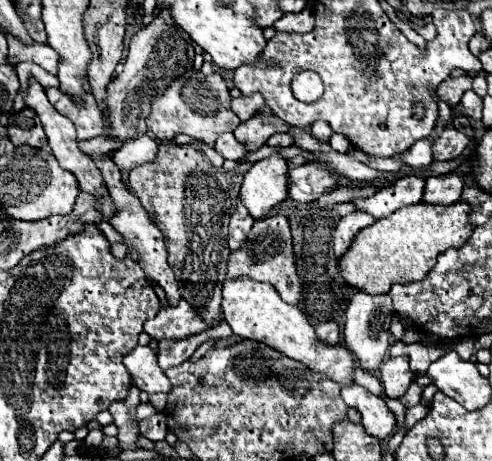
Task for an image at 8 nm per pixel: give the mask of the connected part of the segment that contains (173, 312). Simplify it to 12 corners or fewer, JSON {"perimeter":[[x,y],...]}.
{"perimeter":[[188,301],[162,307],[144,333],[154,341],[186,339],[214,325]]}

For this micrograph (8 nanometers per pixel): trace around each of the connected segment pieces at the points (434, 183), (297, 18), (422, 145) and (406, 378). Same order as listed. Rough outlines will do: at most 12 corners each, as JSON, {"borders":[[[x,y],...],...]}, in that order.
{"borders":[[[428,177],[422,201],[452,205],[460,201],[464,177]],[[312,5],[302,13],[286,13],[276,31],[308,33],[314,29]],[[432,139],[416,141],[400,153],[404,165],[414,169],[432,163]],[[408,357],[386,359],[380,365],[384,391],[402,397],[414,375]]]}

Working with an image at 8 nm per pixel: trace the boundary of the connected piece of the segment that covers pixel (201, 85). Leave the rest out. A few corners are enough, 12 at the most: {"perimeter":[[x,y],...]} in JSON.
{"perimeter":[[186,71],[152,101],[160,141],[214,147],[240,119],[226,81]]}

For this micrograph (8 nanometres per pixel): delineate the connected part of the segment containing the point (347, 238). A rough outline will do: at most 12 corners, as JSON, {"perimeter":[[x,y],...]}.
{"perimeter":[[364,211],[342,217],[334,231],[334,253],[340,259],[358,231],[376,219]]}

